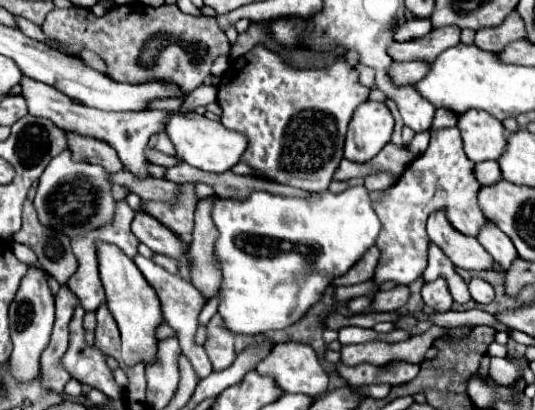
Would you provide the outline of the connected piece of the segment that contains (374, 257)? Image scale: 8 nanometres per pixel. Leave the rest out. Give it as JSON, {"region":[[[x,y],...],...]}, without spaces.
{"region":[[[372,246],[356,266],[352,266],[344,276],[336,278],[332,284],[334,284],[334,286],[350,286],[350,284],[368,282],[368,280],[374,276],[374,270],[376,270],[376,266],[378,266],[378,260],[380,260],[378,246]]]}

